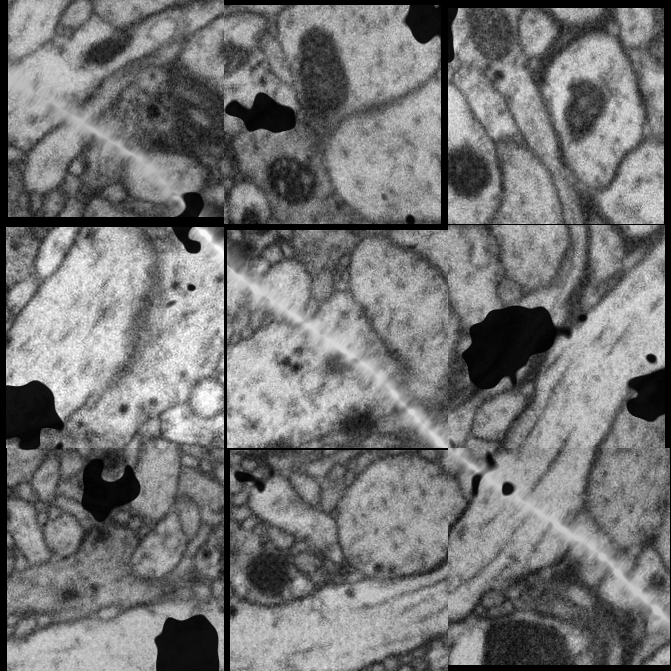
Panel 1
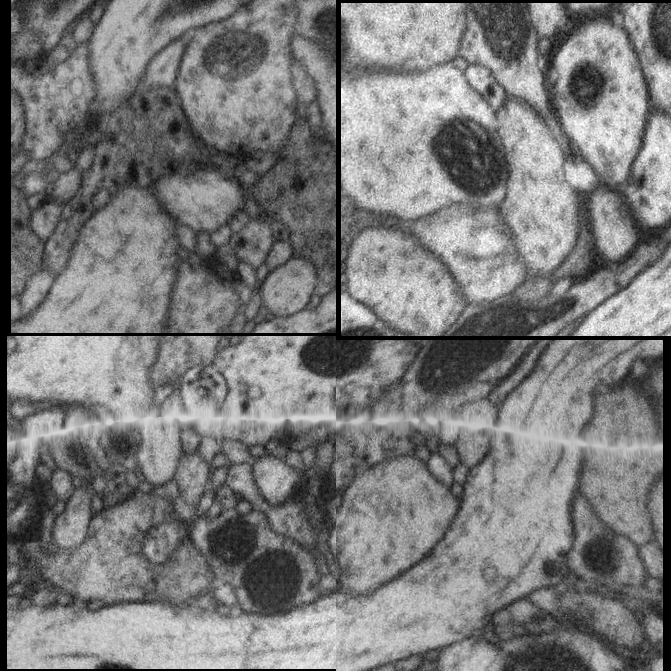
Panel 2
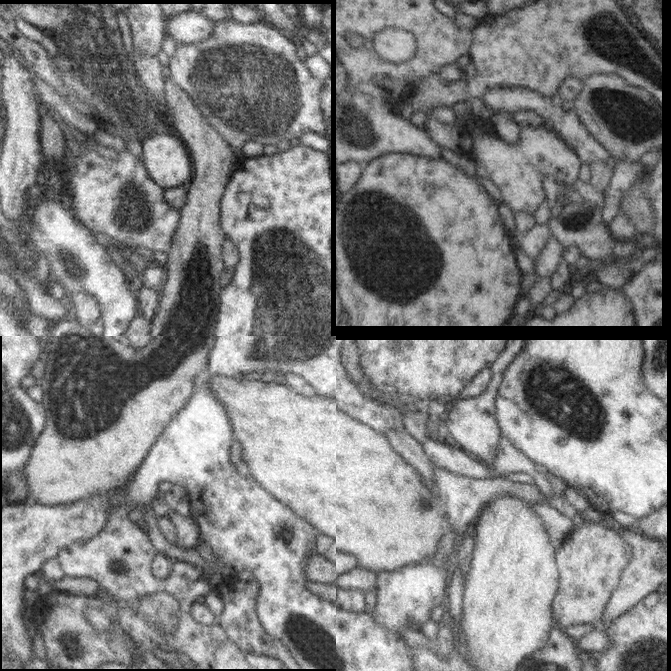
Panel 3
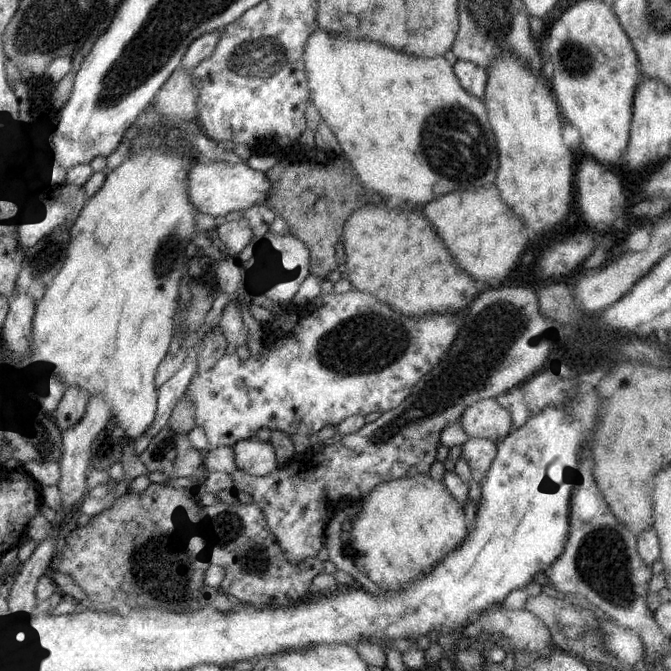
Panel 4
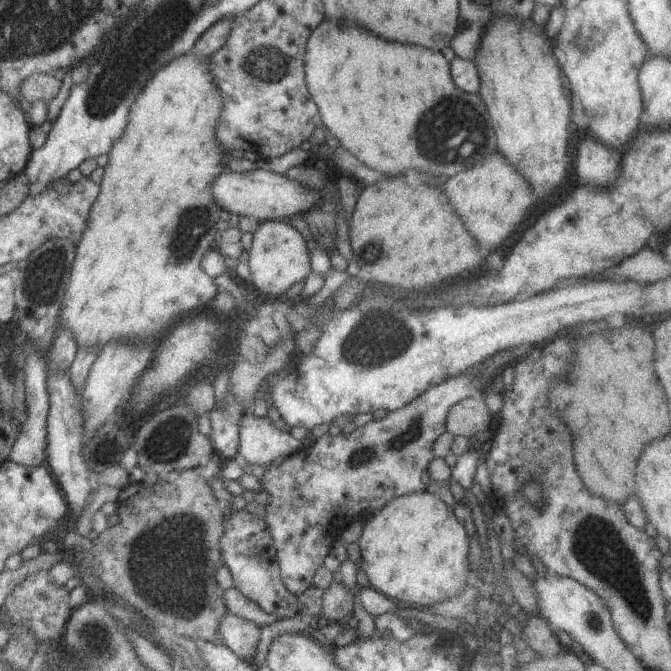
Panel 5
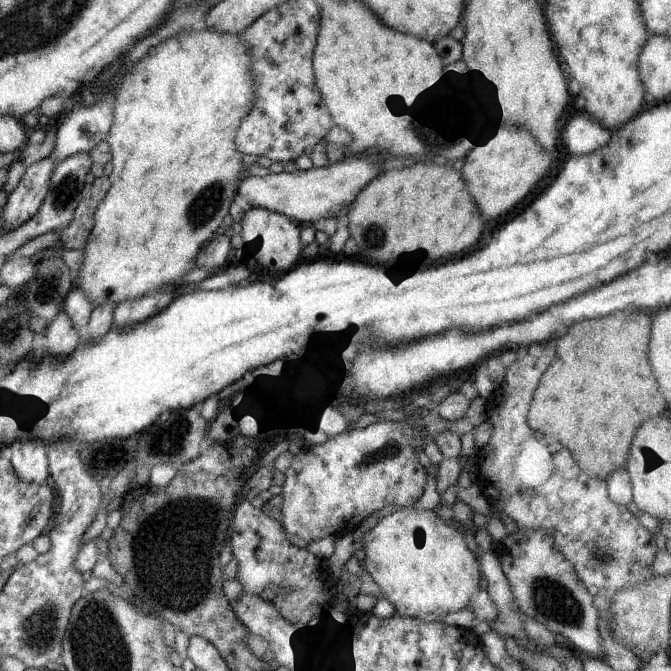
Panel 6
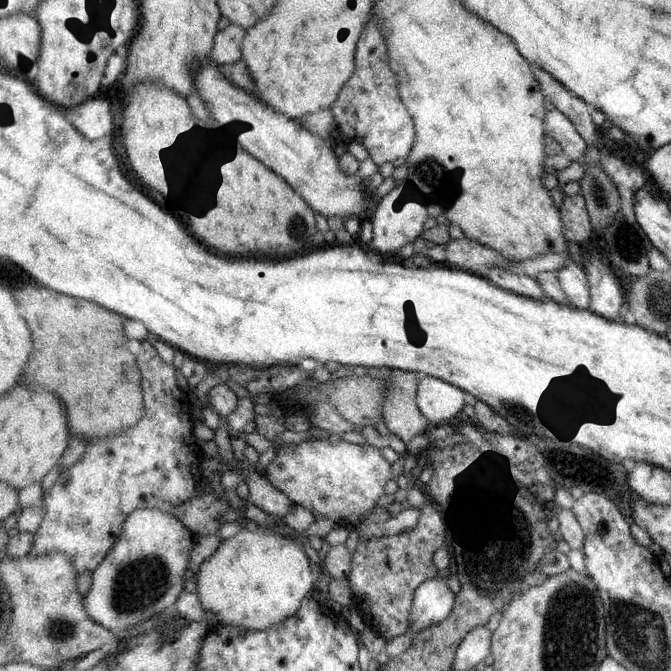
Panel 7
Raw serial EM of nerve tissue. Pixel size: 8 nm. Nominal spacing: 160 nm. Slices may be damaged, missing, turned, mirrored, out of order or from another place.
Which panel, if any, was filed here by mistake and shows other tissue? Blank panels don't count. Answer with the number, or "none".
3

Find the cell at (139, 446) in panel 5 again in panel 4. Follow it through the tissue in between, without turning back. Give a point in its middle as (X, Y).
(169, 452)

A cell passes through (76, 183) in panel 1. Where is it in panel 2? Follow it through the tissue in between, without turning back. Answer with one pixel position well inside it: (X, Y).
(38, 287)

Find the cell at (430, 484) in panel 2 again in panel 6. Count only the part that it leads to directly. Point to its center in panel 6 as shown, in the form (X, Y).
(423, 566)

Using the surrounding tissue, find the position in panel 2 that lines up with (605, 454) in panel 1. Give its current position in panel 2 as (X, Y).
(600, 464)

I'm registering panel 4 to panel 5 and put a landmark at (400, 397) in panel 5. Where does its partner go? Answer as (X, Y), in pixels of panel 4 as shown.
(398, 397)

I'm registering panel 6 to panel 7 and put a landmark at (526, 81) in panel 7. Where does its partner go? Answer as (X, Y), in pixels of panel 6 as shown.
(140, 79)

